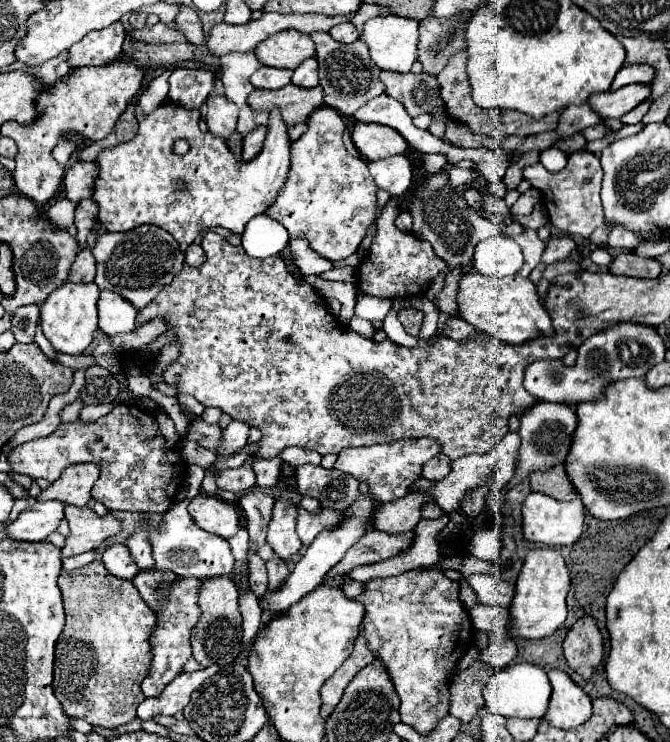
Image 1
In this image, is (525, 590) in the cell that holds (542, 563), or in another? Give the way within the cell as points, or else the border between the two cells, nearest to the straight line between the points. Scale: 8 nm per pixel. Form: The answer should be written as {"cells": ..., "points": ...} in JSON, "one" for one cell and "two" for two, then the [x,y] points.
{"cells":"one","points":[[534,576]]}

